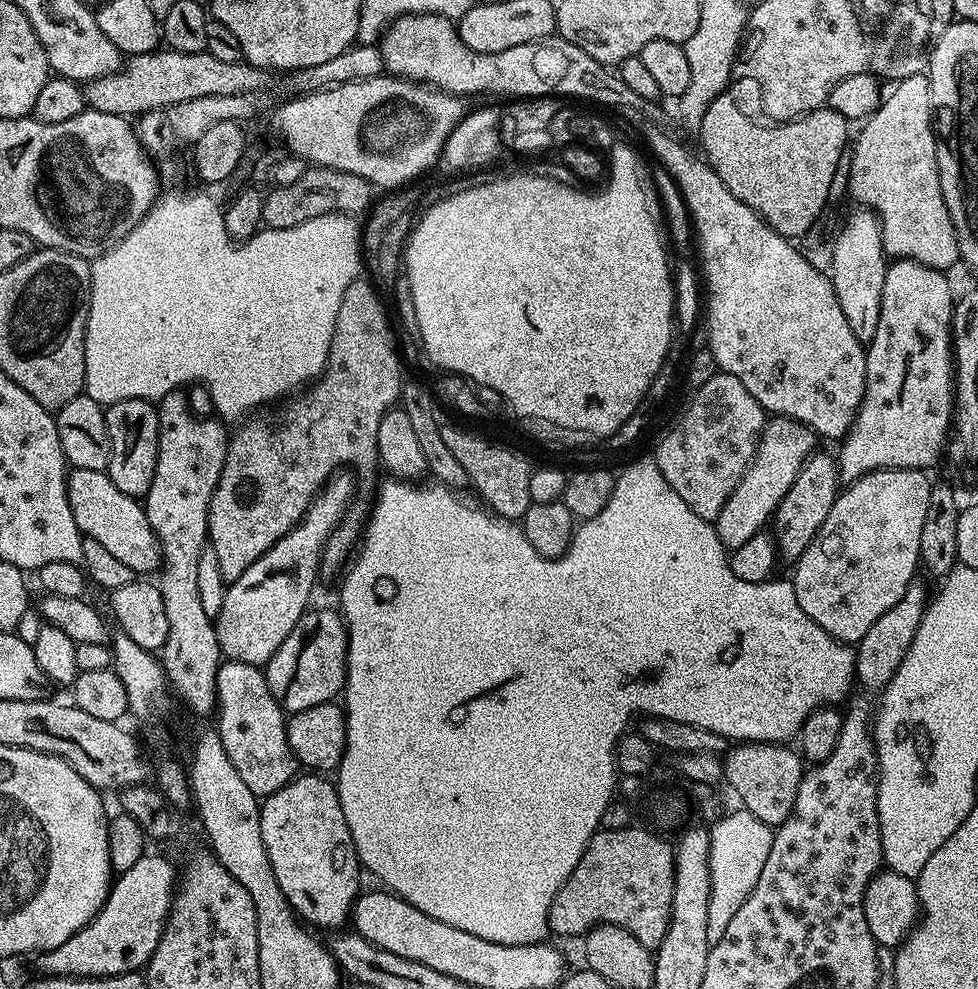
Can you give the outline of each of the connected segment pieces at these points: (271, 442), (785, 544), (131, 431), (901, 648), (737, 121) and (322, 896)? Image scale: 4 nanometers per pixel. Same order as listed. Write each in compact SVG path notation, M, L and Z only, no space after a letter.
M364 278L352 280L350 286L346 286L346 294L342 294L342 306L338 306L328 364L319 379L300 394L305 396L297 395L289 399L285 403L289 404L277 416L253 415L237 427L241 427L237 432L231 433L226 462L222 466L214 498L210 498L208 515L208 539L211 548L218 554L225 581L239 578L258 557L270 550L270 546L274 546L274 542L281 540L304 517L317 492L338 470L351 466L363 477L378 468L378 426L385 414L397 407L401 399L402 375L400 356L396 353L396 344L388 329L388 316L375 291L379 292Z
M813 451L812 455L802 466L798 478L794 478L794 486L786 490L786 498L776 507L774 513L774 539L776 551L781 561L795 562L802 558L802 554L814 542L822 522L830 514L830 506L834 506L836 497L841 491L840 466L835 455L828 452Z
M119 400L105 407L104 417L112 439L112 453L107 474L122 494L143 498L154 482L154 466L158 462L157 405L151 400Z
M913 582L906 590L906 594L902 594L900 601L890 606L890 610L886 610L886 614L882 614L882 618L878 618L878 622L874 622L870 630L866 630L866 634L854 648L856 654L855 683L859 687L861 684L866 691L873 692L873 694L884 691L890 678L898 670L902 658L906 658L906 650L910 650L910 642L922 622L924 609L929 603L930 592L927 592L920 582Z
M725 94L714 98L714 102L710 102L710 110L706 110L706 118L702 118L698 136L704 147L703 159L708 161L718 178L722 178L726 190L750 206L750 210L758 213L779 236L803 237L829 207L830 182L833 181L839 158L850 144L850 122L832 108L821 106L815 112L797 116L795 120L776 122L771 126L767 123L752 124L751 118L730 97L731 95Z
M320 774L297 775L296 779L282 786L282 790L263 797L260 821L262 842L266 846L274 878L278 878L278 886L288 899L288 907L301 921L309 925L317 924L320 928L326 928L325 930L343 929L349 923L352 906L356 902L356 879L362 876L362 865L356 857L350 826L346 826L346 814L342 814L335 783Z

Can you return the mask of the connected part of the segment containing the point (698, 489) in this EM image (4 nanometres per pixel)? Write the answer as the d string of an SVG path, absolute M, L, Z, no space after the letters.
M717 371L706 386L695 389L691 394L688 409L661 438L654 459L674 494L678 494L678 498L698 514L698 518L712 522L722 506L726 506L730 494L734 494L738 482L756 456L766 413L750 390L746 390L746 386L728 372Z

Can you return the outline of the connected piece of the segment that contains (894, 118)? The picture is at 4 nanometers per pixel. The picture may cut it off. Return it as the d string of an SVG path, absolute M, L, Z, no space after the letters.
M919 72L904 80L895 81L892 93L885 95L880 107L863 121L860 137L851 145L852 165L848 192L863 207L872 209L880 220L884 255L898 260L913 260L922 266L949 270L960 260L958 238L950 210L942 198L942 182L938 174L936 157L936 130L932 114L930 82L925 73Z

